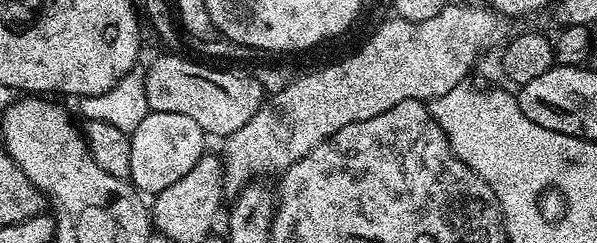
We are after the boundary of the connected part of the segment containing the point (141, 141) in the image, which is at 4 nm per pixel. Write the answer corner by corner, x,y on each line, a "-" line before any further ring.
150,110
130,135
128,180
141,194
161,192
166,190
166,186
178,182
178,178
186,178
186,174
190,174
206,154
206,133
194,118
186,118
186,114
162,114

